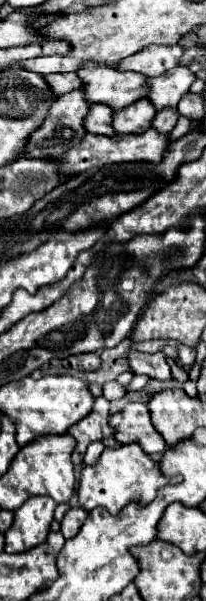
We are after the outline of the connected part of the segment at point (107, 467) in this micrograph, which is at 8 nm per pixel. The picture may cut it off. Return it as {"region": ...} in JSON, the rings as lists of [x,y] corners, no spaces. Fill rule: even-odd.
{"region":[[[131,443],[131,445],[121,445],[115,449],[105,449],[95,465],[83,467],[77,499],[85,511],[91,511],[93,507],[103,505],[111,515],[117,515],[131,499],[149,503],[155,497],[157,489],[161,489],[167,483],[169,479],[161,475],[157,463],[151,461],[139,445]]]}

